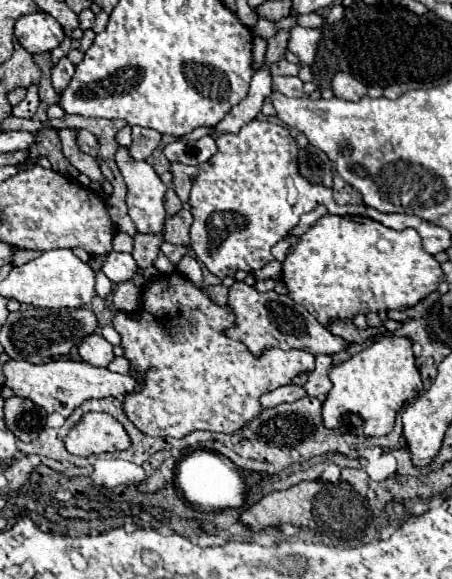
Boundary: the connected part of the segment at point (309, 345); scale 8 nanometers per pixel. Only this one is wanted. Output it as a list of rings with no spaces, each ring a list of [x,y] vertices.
[[[236,281],[230,287],[230,297],[228,297],[228,309],[234,313],[234,325],[224,331],[226,337],[242,341],[252,355],[260,357],[266,349],[280,347],[280,349],[300,349],[308,351],[312,355],[334,355],[344,349],[348,349],[348,343],[334,335],[330,329],[320,325],[316,317],[312,317],[306,309],[300,305],[292,303],[288,295],[278,295],[274,291],[268,293],[258,293],[254,287]]]

